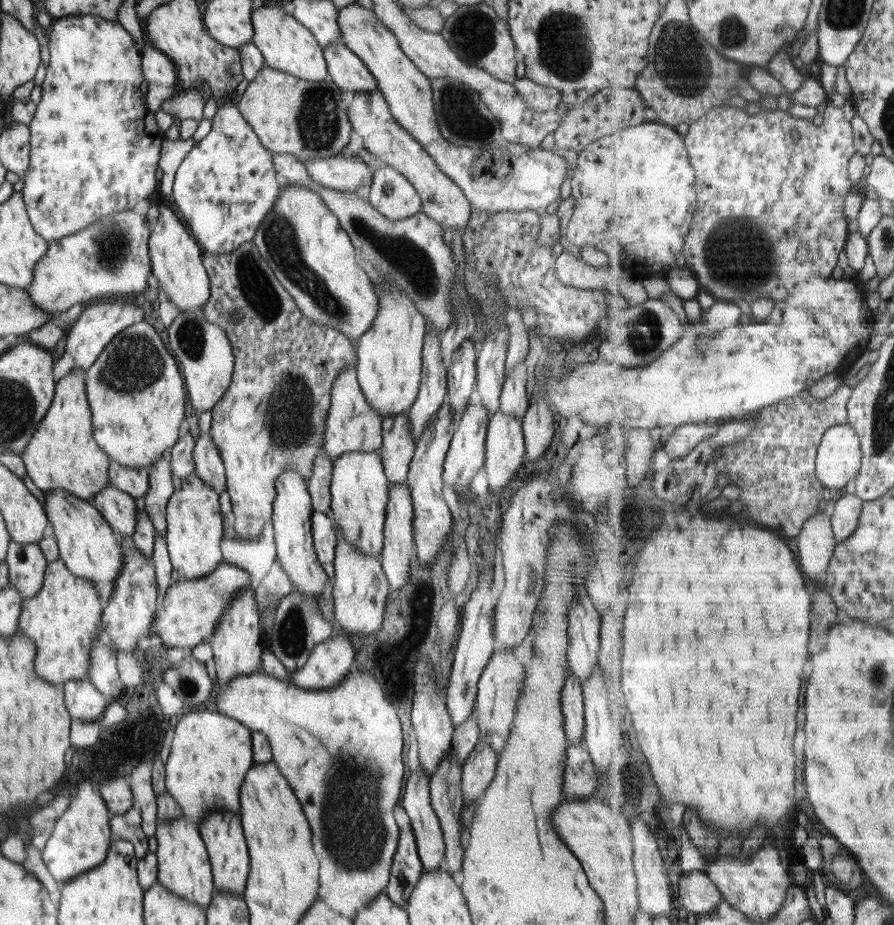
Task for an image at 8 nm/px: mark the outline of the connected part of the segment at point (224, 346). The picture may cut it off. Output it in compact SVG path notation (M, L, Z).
M201 307L179 313L167 328L168 348L179 365L190 404L198 413L212 410L213 406L220 401L230 386L235 359L226 330L220 328L218 324L208 323L203 310L204 308Z

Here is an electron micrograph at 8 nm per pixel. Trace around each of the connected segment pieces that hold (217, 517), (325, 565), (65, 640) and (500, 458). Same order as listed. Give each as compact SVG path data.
M196 472L190 474L181 484L180 491L174 492L167 502L166 510L167 534L165 542L167 543L167 552L173 570L178 572L180 578L185 580L195 580L208 576L212 570L223 562L220 542L223 539L223 522L220 512L220 502L218 492L208 488L202 478L196 476Z
M313 511L310 516L313 548L322 569L330 578L335 576L335 549L338 535L333 520L324 512Z
M60 560L50 562L44 575L42 589L32 598L22 601L19 618L19 630L36 644L36 657L34 660L35 672L46 682L64 686L68 681L84 679L88 677L90 670L92 642L98 634L98 624L101 622L103 605L100 604L93 583L87 579L80 579L66 568L66 564Z
M498 410L490 417L488 430L486 431L485 463L486 480L492 492L500 492L516 476L516 470L522 466L525 460L526 448L524 448L523 420L516 416L506 416Z

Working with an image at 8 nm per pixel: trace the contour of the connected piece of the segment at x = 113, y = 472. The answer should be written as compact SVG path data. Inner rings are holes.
M110 461L109 486L141 501L149 489L149 468L126 468Z

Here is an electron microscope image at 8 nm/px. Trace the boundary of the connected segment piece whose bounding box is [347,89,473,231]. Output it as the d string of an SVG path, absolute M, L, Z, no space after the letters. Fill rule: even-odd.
M380 90L356 92L347 114L354 132L362 136L365 149L383 164L392 166L394 171L404 176L405 180L408 180L412 187L416 188L416 192L422 200L420 210L441 224L443 230L464 231L470 219L473 218L467 196L451 179L448 179L448 176L441 172L432 156L422 148L421 144L416 142L393 119Z

